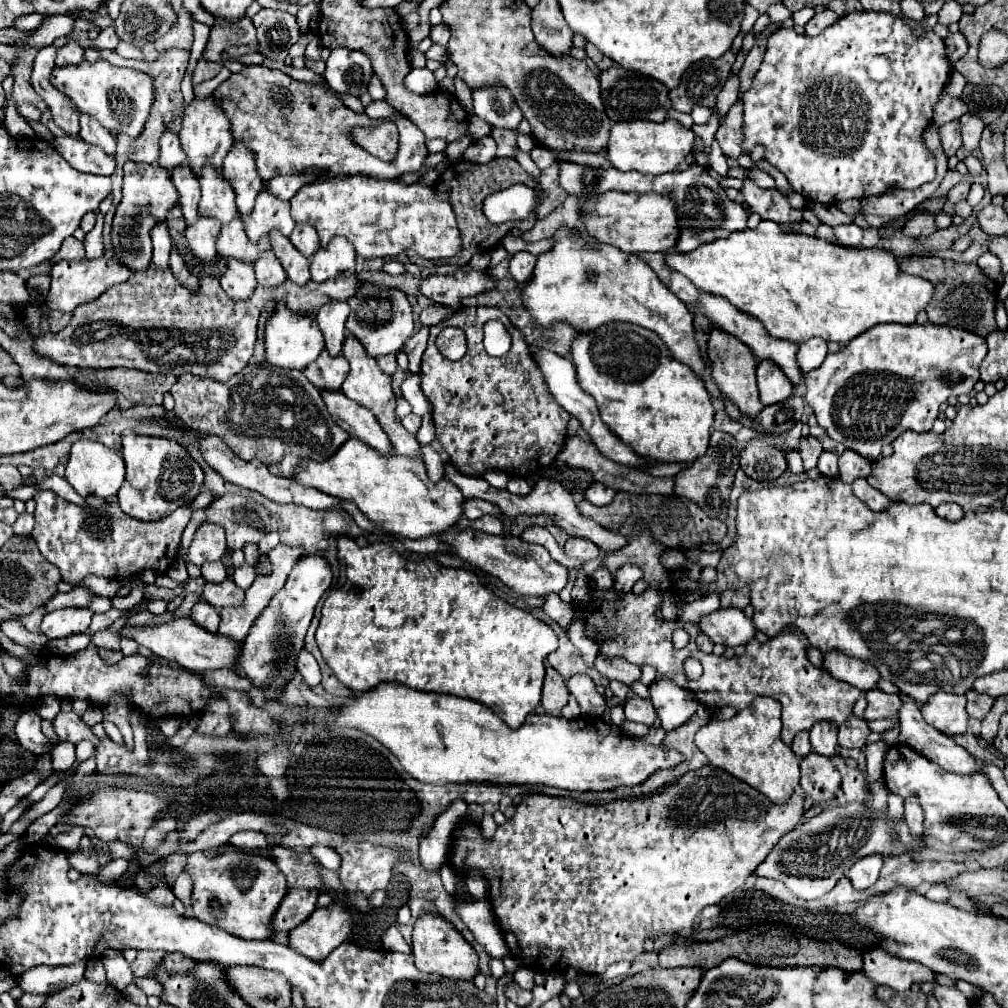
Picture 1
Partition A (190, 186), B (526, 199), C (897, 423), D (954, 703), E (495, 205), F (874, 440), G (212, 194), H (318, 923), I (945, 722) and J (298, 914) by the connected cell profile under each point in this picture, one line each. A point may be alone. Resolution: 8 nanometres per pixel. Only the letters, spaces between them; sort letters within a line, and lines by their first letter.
A
B E
C F
D I
G
H
J

